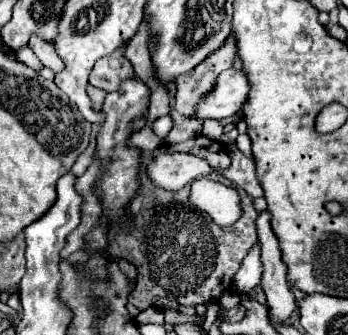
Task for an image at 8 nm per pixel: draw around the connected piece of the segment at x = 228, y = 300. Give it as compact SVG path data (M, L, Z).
M225 292L219 299L218 304L223 309L230 309L240 304L240 295L236 292Z

